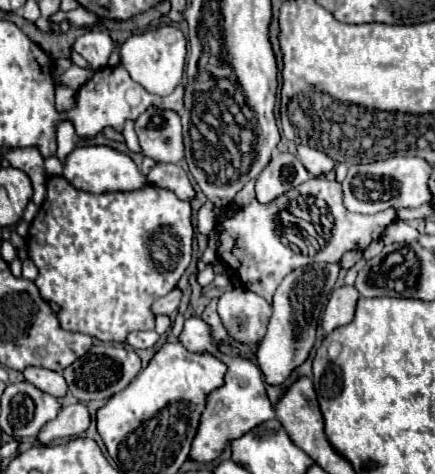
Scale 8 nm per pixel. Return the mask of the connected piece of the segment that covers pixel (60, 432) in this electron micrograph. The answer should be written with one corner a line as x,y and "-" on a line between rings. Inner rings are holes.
83,403
67,405
59,411
59,415
53,421
49,421
45,427
41,427
41,431
37,433
37,443
49,445
55,439
81,435
87,427
89,427
87,407

